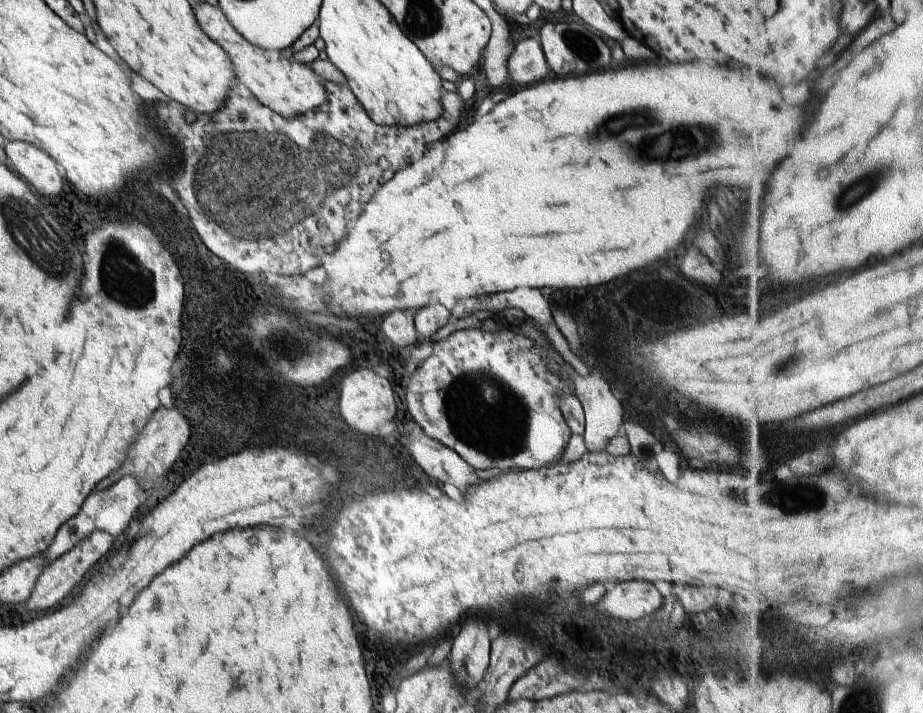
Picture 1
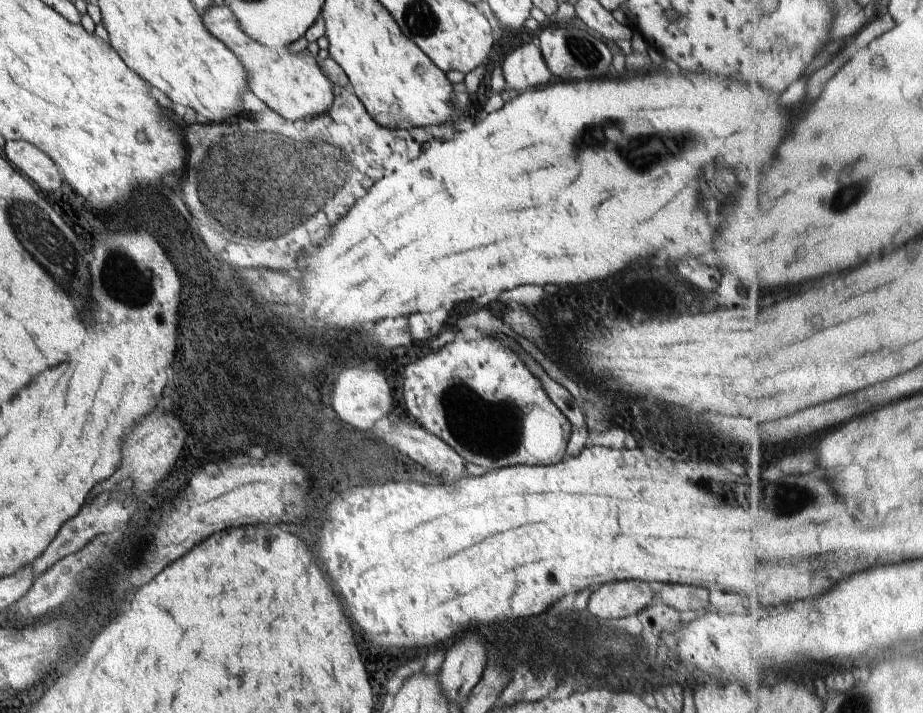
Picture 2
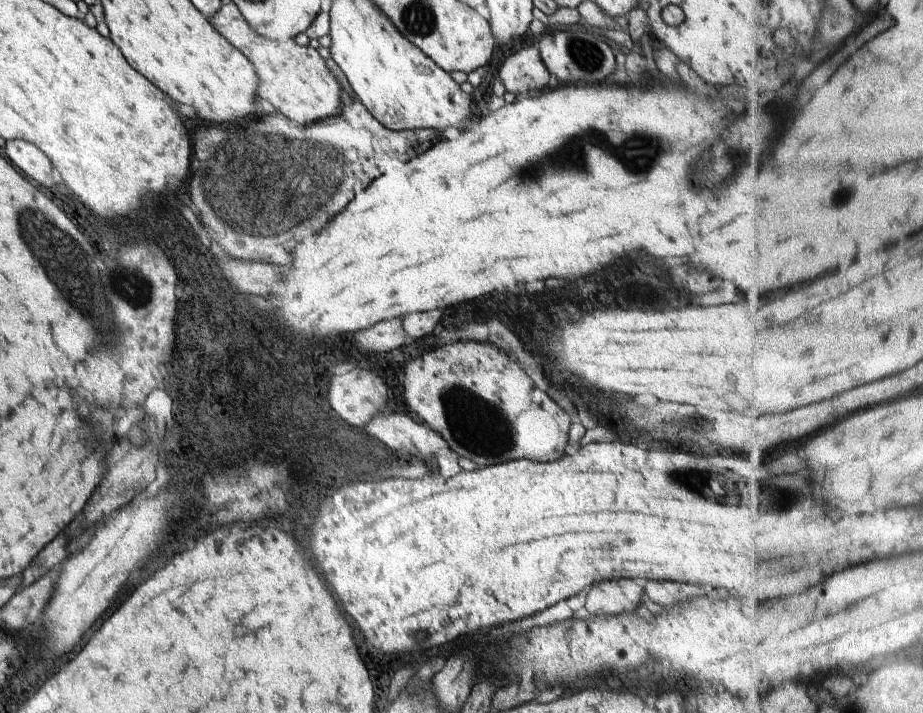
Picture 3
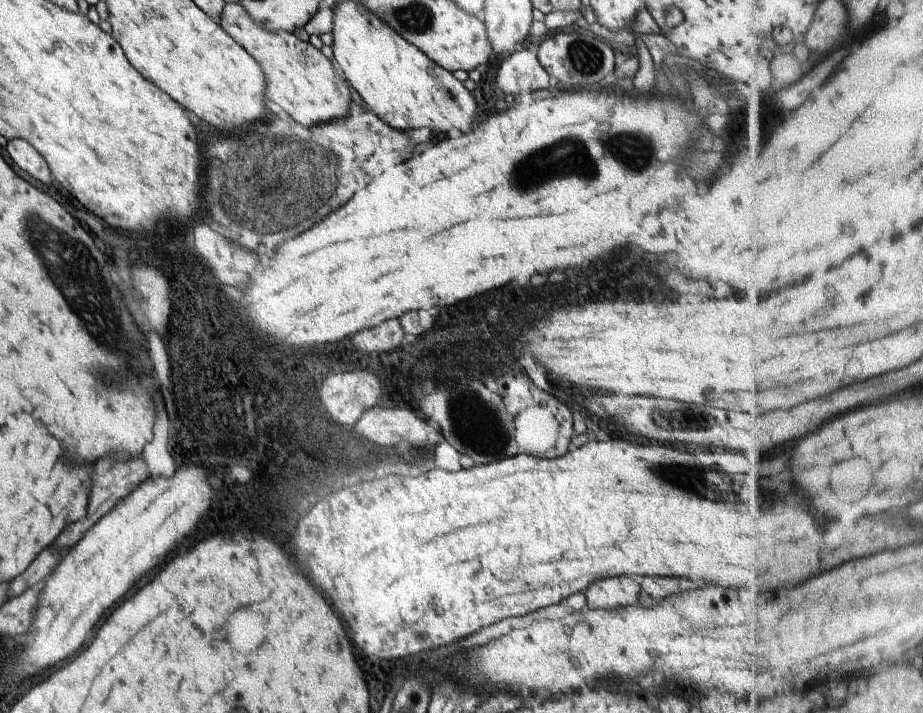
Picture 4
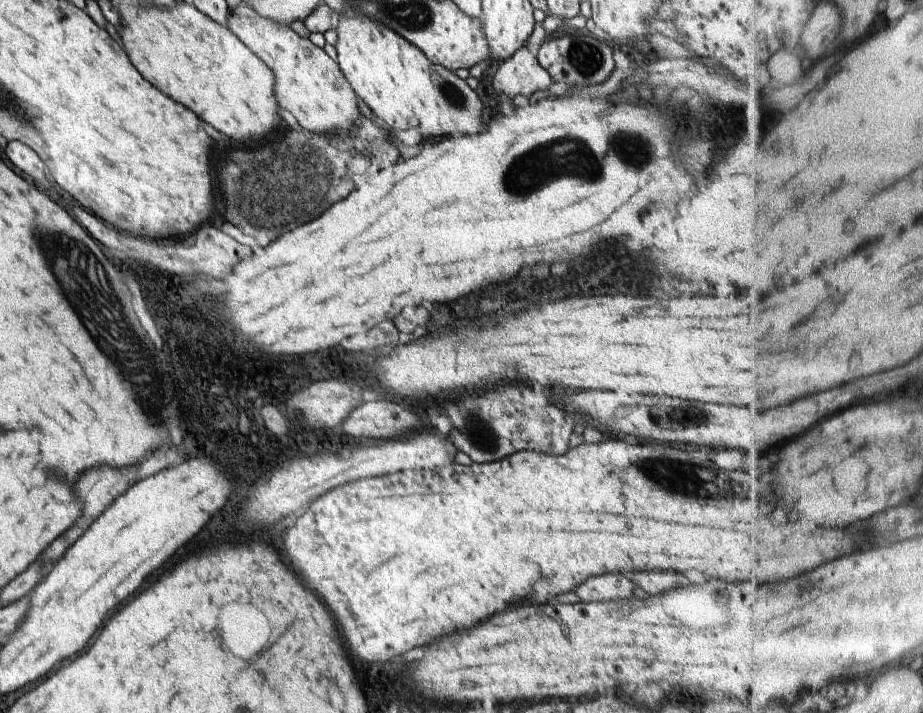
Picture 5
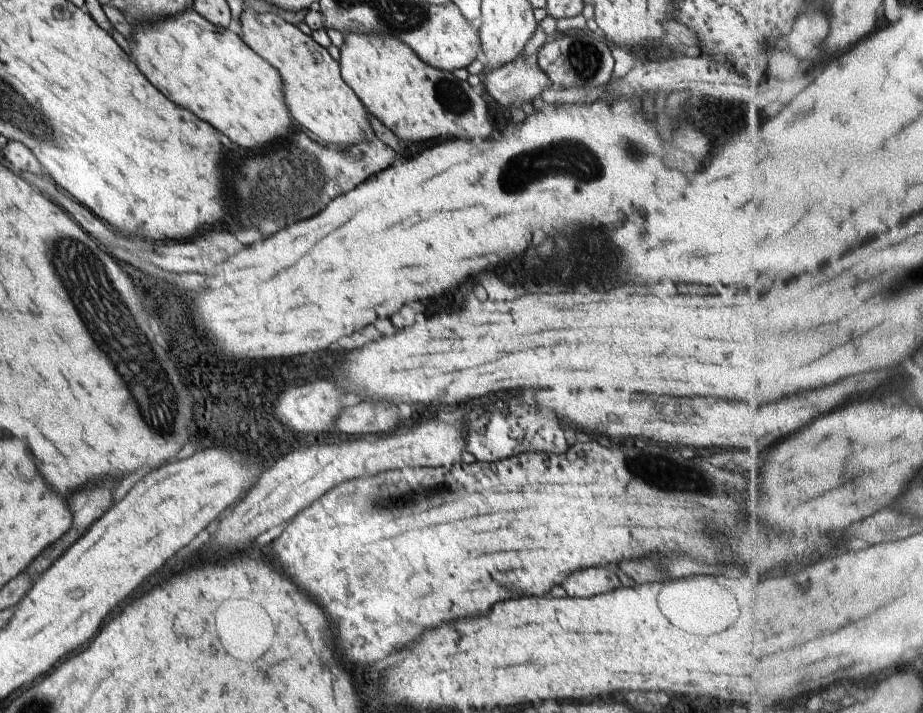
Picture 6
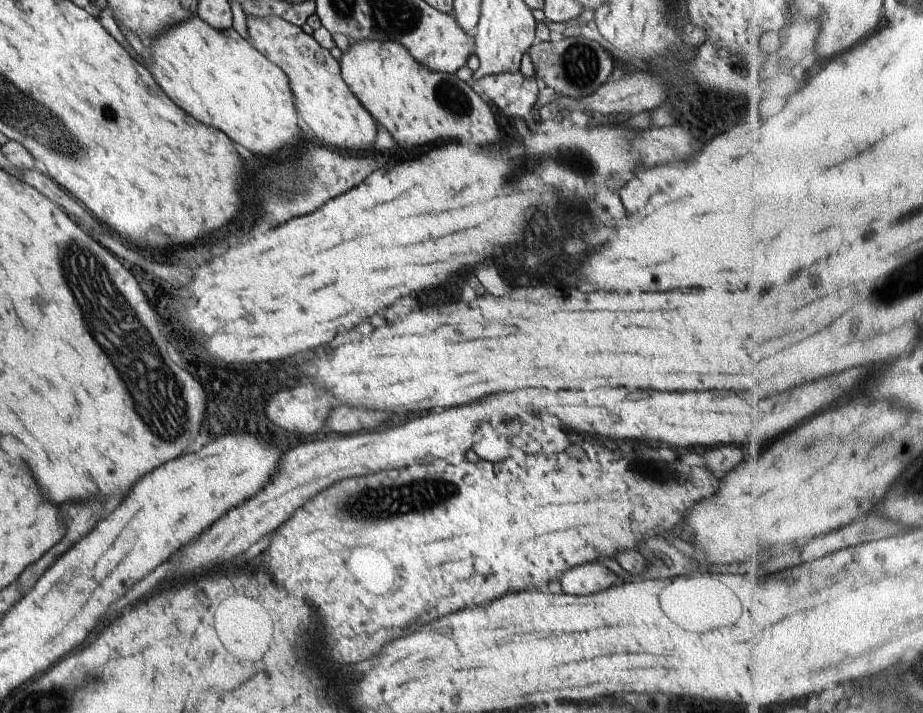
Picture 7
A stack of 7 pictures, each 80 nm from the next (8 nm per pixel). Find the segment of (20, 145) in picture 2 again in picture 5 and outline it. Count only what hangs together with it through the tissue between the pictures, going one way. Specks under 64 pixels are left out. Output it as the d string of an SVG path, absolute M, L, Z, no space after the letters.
M8 141L6 146L6 156L8 160L22 170L24 174L28 174L30 178L43 182L46 180L45 162L40 158L37 152L27 144L20 141Z

